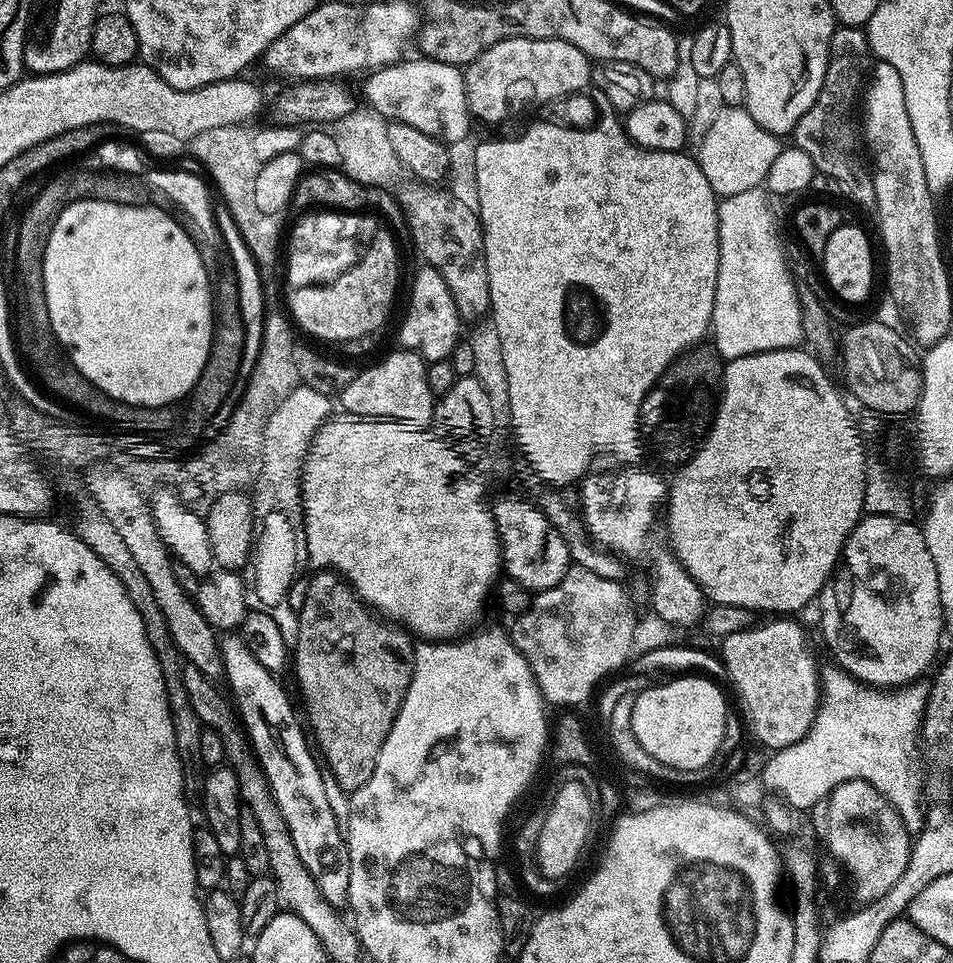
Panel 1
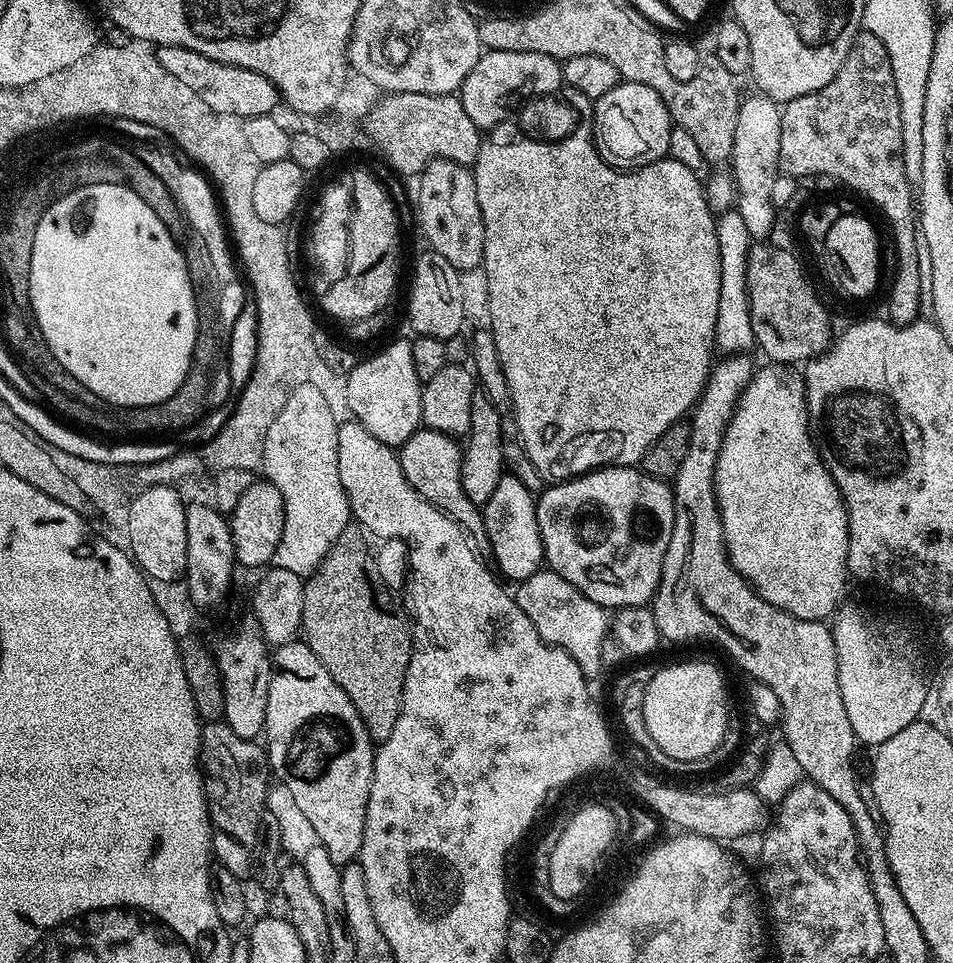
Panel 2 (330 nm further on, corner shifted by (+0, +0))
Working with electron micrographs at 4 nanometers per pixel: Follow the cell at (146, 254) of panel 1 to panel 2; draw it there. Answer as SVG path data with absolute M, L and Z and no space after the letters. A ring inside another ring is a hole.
M107 188L74 190L70 198L62 198L61 204L50 206L42 232L38 234L38 250L34 252L34 260L30 262L32 296L36 296L36 312L40 312L40 324L44 324L48 340L52 340L52 348L56 348L64 364L68 364L68 368L72 368L72 372L76 372L76 376L80 376L80 380L88 384L88 388L96 388L96 392L100 392L100 396L108 396L108 400L120 400L120 404L137 404L140 408L166 402L175 394L178 386L182 386L190 370L196 329L196 325L192 323L192 292L188 292L188 276L184 276L190 264L180 253L181 245L178 240L168 240L168 236L164 236L160 220L156 220L156 216L152 216L148 208L134 203L129 195Z

